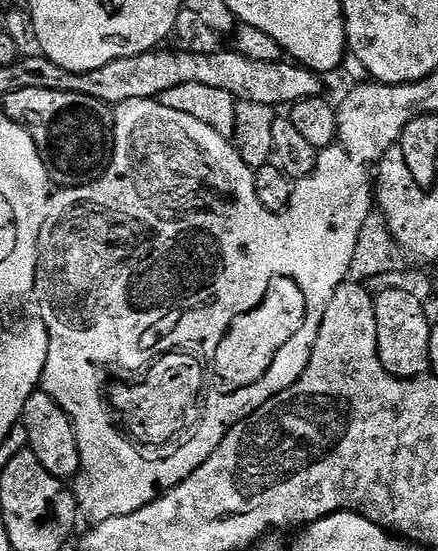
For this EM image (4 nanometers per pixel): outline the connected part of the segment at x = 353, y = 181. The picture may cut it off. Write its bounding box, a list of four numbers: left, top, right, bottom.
[32,98,376,524]

